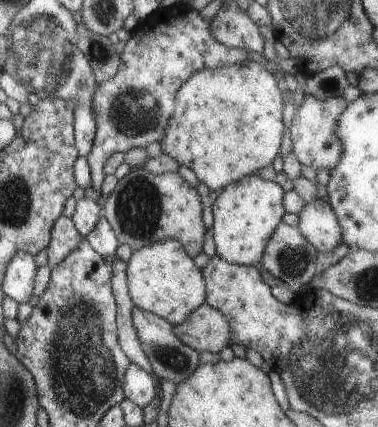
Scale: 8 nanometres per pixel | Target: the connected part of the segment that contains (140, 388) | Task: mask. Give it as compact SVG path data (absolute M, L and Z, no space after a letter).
M130 365L129 371L126 372L125 399L133 400L133 403L144 408L159 395L159 391L159 379L155 373L151 375L139 365Z

